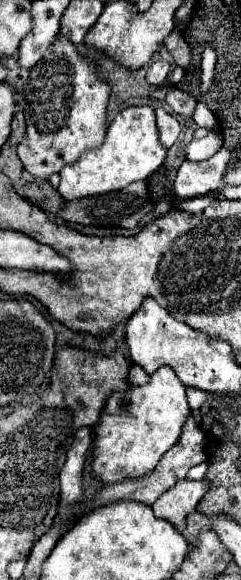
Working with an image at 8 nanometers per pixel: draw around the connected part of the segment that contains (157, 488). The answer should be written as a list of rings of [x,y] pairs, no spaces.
[[[190,413],[188,419],[186,419],[186,423],[184,423],[184,429],[182,429],[182,435],[180,435],[178,443],[174,443],[174,447],[162,457],[160,465],[152,473],[148,473],[142,479],[128,479],[128,481],[122,481],[122,483],[114,483],[114,485],[104,487],[100,493],[96,493],[96,497],[86,507],[84,513],[90,513],[96,507],[110,505],[110,503],[116,503],[116,501],[140,501],[140,503],[152,505],[164,491],[168,491],[170,487],[174,487],[174,483],[178,483],[180,479],[184,479],[190,467],[194,467],[194,465],[198,465],[202,461],[206,461],[206,437],[204,437],[204,431],[200,429],[198,421]]]

